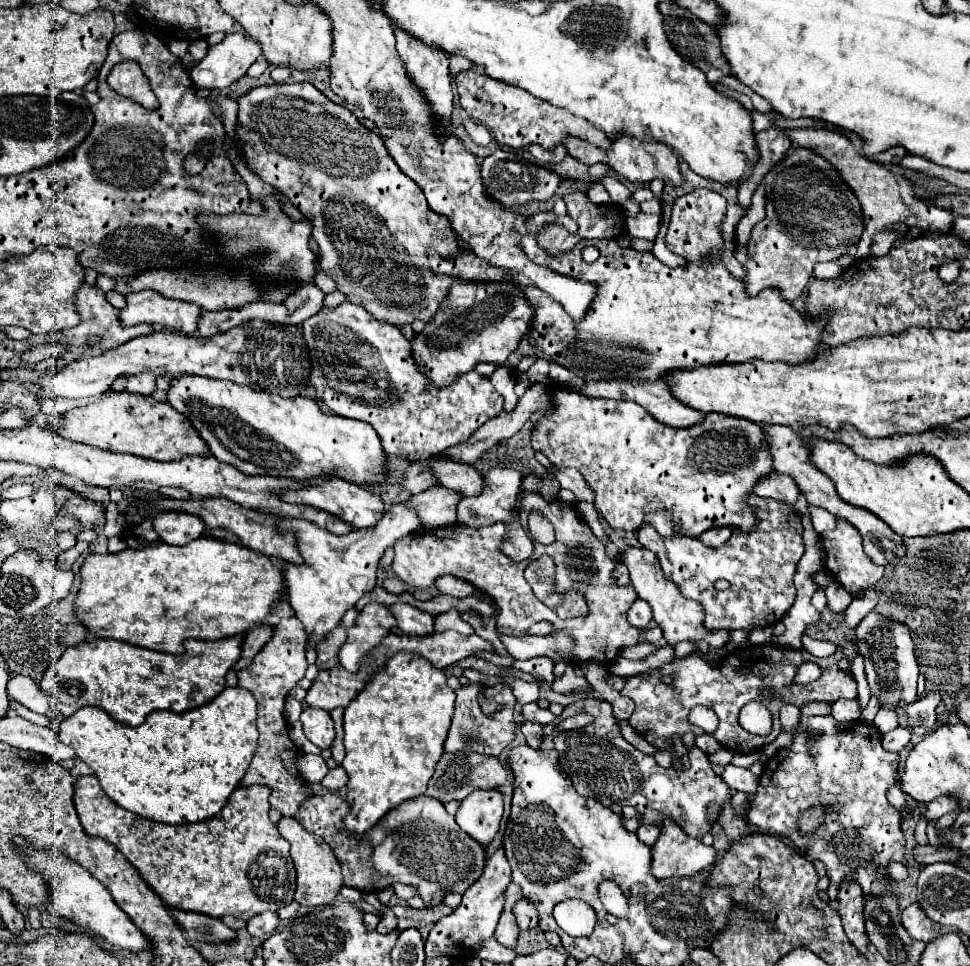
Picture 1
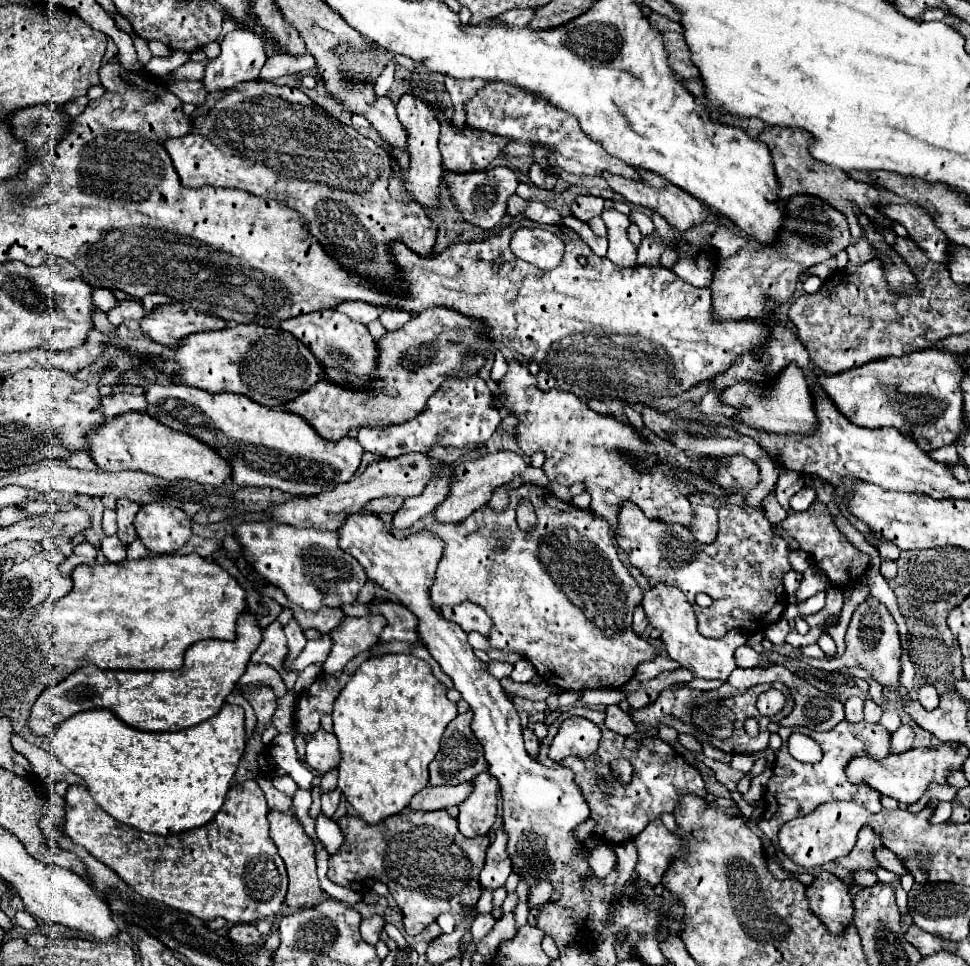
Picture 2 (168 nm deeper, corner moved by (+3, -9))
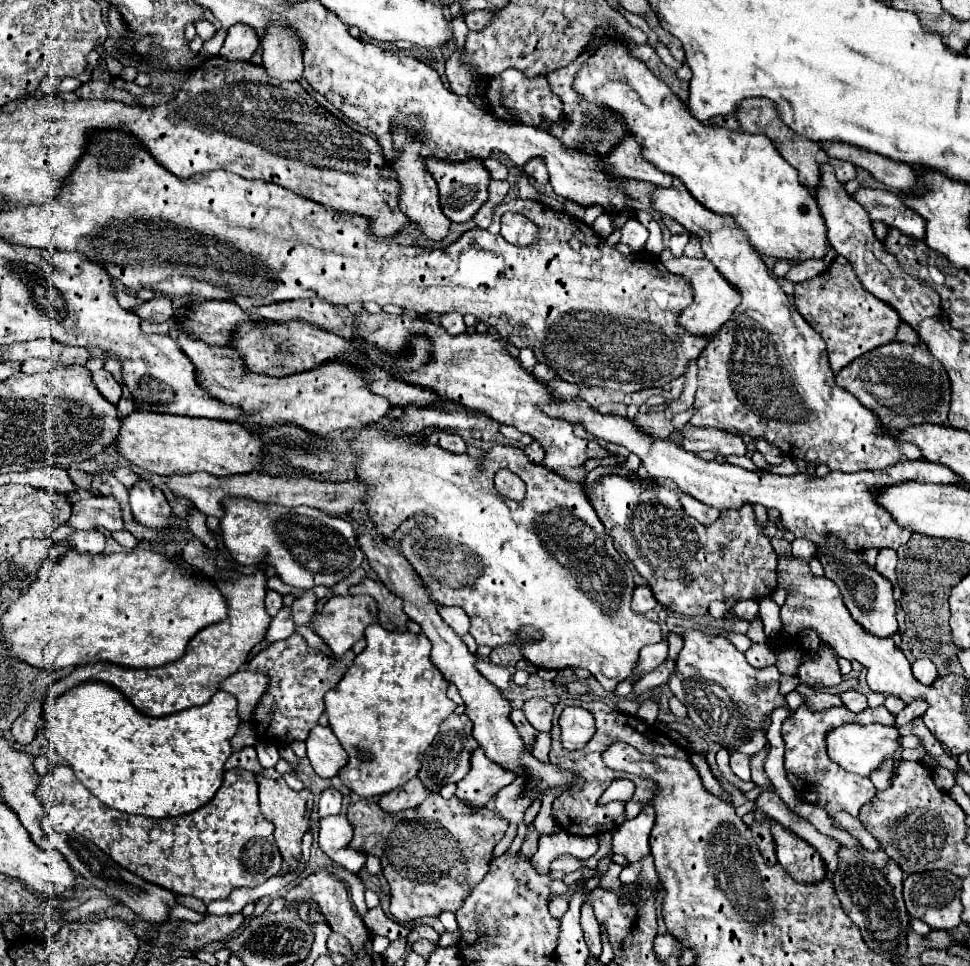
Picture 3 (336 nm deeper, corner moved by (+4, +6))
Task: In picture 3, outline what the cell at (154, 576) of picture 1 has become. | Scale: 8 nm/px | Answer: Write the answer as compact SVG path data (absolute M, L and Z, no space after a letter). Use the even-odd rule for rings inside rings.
M67 550L59 560L45 560L35 582L1 616L1 636L9 652L35 668L57 672L67 666L111 662L127 668L157 668L183 656L187 642L205 626L227 618L227 604L209 580L197 578L187 566L173 564L153 550L121 554L79 554Z

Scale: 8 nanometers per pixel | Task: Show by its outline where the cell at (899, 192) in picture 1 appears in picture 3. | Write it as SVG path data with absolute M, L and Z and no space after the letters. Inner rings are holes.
M747 98L743 102L739 102L739 108L735 112L735 118L739 120L743 132L747 134L753 134L753 132L761 132L765 134L773 146L779 150L779 154L799 172L799 180L805 188L809 188L809 192L815 196L815 186L819 182L819 164L825 162L825 164L831 164L833 170L835 170L835 176L841 184L845 184L847 180L855 178L855 168L849 164L849 162L843 162L843 160L835 160L835 158L829 158L823 148L819 144L811 144L811 140L803 140L803 136L795 136L795 132L791 132L791 128L787 128L787 124L783 124L783 120L777 116L777 110L773 108L773 104L765 98Z

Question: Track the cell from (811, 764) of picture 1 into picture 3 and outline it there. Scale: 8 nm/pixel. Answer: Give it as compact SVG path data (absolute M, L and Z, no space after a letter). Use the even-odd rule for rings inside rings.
M799 706L793 712L793 716L783 722L783 728L781 728L781 736L785 742L785 770L791 770L793 776L797 776L801 782L805 782L805 790L809 790L809 786L817 786L817 796L815 796L813 804L825 808L829 816L833 816L841 810L857 816L859 808L877 794L877 790L869 778L863 778L857 774L847 774L847 770L843 770L839 764L835 764L833 760L827 758L825 734L829 730L837 728L839 724L849 724L849 722L857 722L857 724L881 722L885 726L895 726L895 716L885 706L867 708L859 714L847 710L845 706L827 708L827 710L819 710L819 712L813 712L807 706Z

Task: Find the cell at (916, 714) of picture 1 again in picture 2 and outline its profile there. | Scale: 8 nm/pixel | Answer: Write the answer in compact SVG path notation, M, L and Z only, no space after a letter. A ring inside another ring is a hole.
M922 685L918 689L918 701L926 711L932 711L934 707L938 707L940 697L938 697L938 693L936 693L936 689L932 685Z

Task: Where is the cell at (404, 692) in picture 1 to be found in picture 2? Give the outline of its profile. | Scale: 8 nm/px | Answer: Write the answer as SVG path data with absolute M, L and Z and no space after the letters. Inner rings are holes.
M388 653L370 657L360 665L360 669L336 699L332 719L334 735L338 737L342 755L338 763L338 787L342 789L346 801L368 825L376 825L386 817L404 811L412 795L428 785L428 765L440 751L440 739L446 725L456 715L456 703L446 697L446 685L434 677L426 661L410 653Z

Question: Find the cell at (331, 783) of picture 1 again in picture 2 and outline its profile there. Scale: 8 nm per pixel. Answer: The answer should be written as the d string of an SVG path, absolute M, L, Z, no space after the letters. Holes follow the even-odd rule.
M332 789L332 791L322 793L322 813L324 813L326 817L332 817L332 815L334 815L334 811L338 809L340 795L342 795L342 791L340 791L340 789Z

